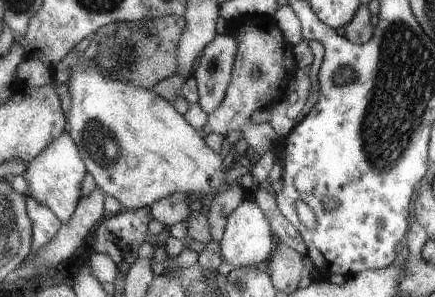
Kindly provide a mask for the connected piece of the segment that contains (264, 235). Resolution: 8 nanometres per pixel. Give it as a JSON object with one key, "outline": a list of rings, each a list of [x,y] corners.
{"outline":[[[243,200],[228,216],[225,232],[220,241],[220,257],[233,268],[264,266],[271,257],[274,237],[271,225],[257,202]]]}

